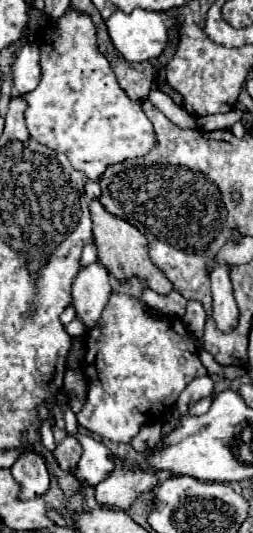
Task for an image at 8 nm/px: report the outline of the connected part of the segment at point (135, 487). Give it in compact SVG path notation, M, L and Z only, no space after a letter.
M111 456L111 460L115 462L115 468L107 480L101 480L95 486L95 500L101 506L129 510L137 496L155 488L157 474L153 470L133 466L119 456Z

